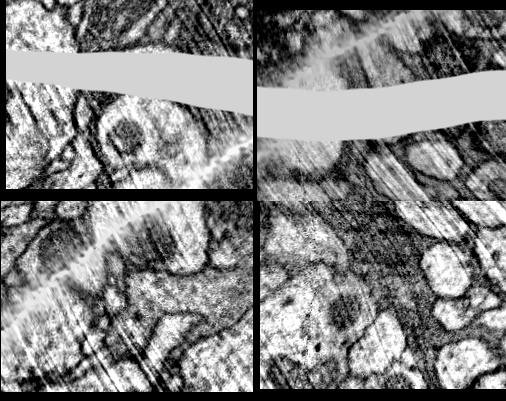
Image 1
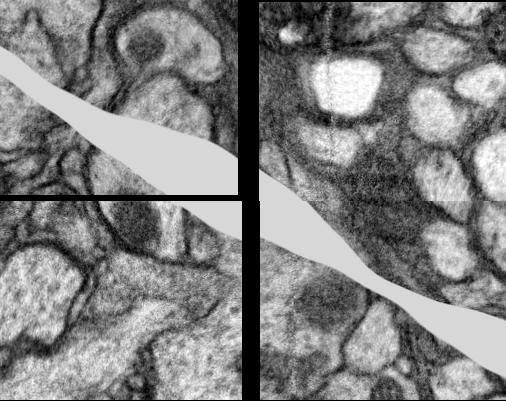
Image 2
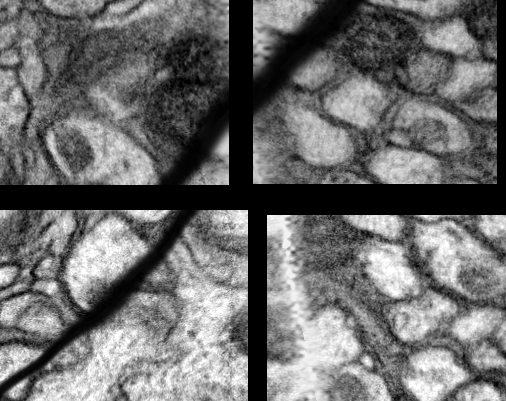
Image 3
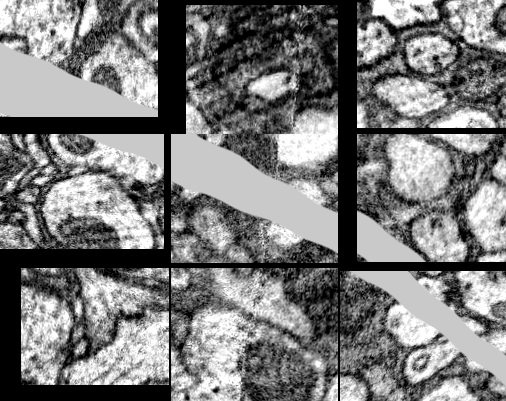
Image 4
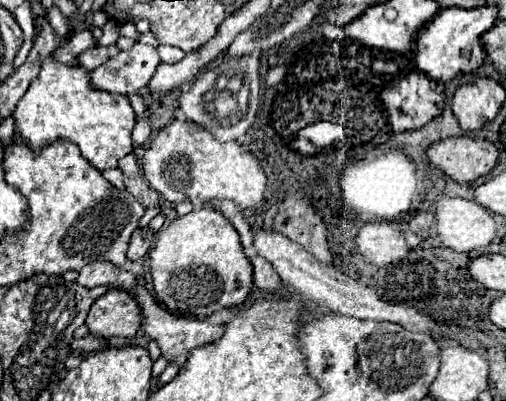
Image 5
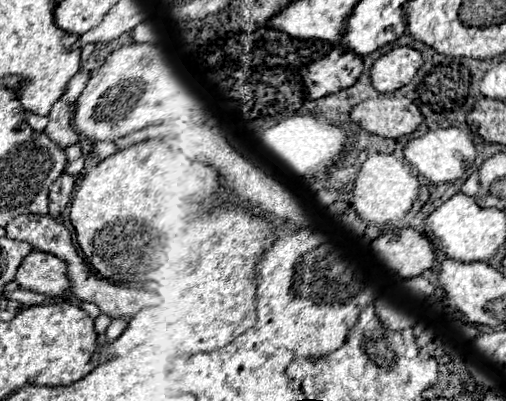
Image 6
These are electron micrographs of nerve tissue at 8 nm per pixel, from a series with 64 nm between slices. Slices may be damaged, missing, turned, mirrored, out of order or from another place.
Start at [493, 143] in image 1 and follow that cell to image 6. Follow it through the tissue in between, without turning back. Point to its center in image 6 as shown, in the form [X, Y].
[493, 121]

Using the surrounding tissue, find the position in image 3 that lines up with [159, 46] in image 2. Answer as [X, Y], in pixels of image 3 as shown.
[88, 158]

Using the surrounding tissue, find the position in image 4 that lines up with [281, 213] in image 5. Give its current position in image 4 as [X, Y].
[193, 208]

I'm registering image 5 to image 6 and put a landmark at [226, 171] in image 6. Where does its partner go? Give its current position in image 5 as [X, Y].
[278, 257]

